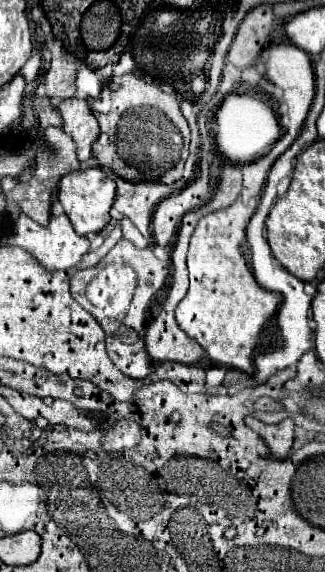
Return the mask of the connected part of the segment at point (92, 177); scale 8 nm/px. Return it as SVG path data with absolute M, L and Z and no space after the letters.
M90 167L86 171L68 173L60 181L58 201L62 203L62 209L68 215L74 231L78 235L88 235L88 233L100 233L104 229L104 225L110 221L108 211L112 207L114 195L116 195L116 183L114 183L112 175L100 167Z

